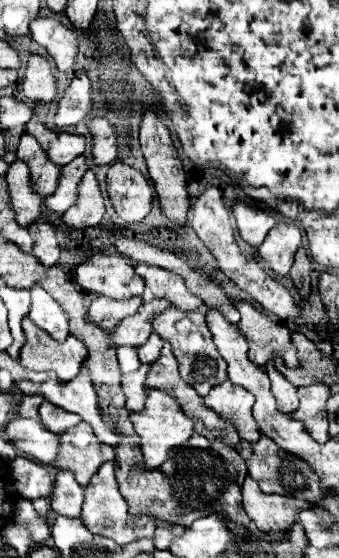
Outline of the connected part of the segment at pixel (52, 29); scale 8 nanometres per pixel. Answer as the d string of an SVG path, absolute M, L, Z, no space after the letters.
M40 16L30 26L32 26L32 38L46 48L56 68L60 72L70 70L78 52L74 30L62 26L56 18L40 18Z

